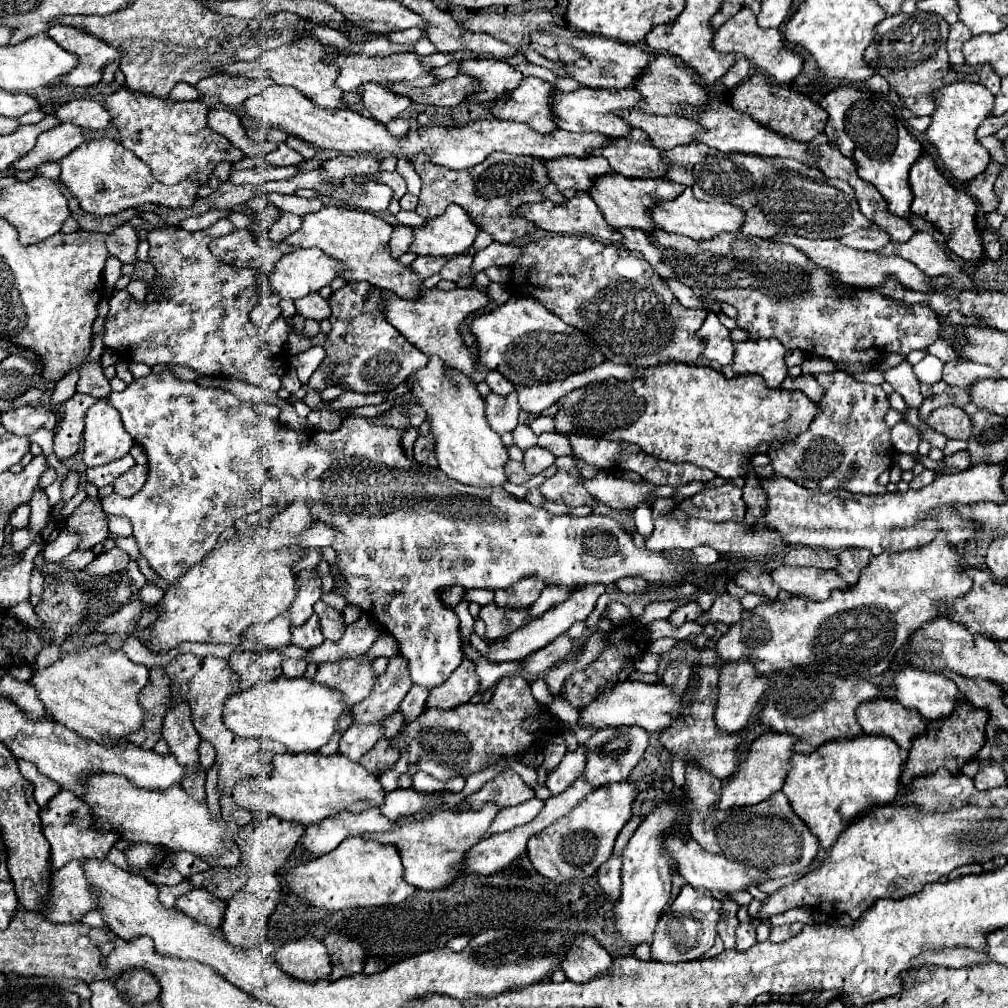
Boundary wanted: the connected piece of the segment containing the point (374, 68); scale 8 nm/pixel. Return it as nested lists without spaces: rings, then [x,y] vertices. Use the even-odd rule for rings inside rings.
[[[396,53],[392,57],[364,57],[364,55],[330,55],[328,61],[336,63],[340,67],[340,75],[336,79],[336,85],[342,91],[354,91],[358,89],[362,83],[370,83],[370,81],[404,81],[408,85],[414,87],[430,87],[432,83],[440,83],[434,77],[434,69],[428,65],[422,65],[420,55],[416,53]]]

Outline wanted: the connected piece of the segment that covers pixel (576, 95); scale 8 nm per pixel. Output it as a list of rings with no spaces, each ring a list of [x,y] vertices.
[[[582,87],[572,93],[558,93],[554,97],[554,121],[564,131],[586,131],[588,129],[620,129],[620,131],[598,131],[608,137],[628,137],[632,127],[616,115],[622,107],[636,107],[642,101],[642,95],[636,89],[622,89],[622,91],[606,91],[606,89],[590,89]]]

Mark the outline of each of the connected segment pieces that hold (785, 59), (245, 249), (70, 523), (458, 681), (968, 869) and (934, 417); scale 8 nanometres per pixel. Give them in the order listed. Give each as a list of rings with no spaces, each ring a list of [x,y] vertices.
[[[744,5],[732,19],[728,19],[714,35],[714,41],[712,41],[714,49],[722,51],[722,53],[738,53],[738,55],[746,55],[756,69],[760,69],[762,73],[774,77],[776,83],[786,83],[786,81],[792,81],[800,71],[802,71],[802,65],[804,65],[804,57],[794,51],[782,37],[780,37],[780,31],[778,29],[762,29],[758,23],[756,23],[756,15],[752,13],[752,9],[748,5]]]
[[[236,229],[226,237],[218,237],[210,245],[212,255],[236,265],[236,267],[250,267],[258,269],[264,275],[272,275],[276,263],[282,259],[282,251],[274,247],[260,247],[256,239],[246,229]]]
[[[86,497],[82,501],[82,505],[64,521],[64,529],[68,529],[70,533],[78,535],[78,551],[88,551],[92,549],[94,545],[102,543],[106,537],[108,537],[108,517],[106,513],[102,511],[102,499],[100,497]]]
[[[462,659],[460,667],[448,681],[438,685],[436,689],[430,689],[430,697],[426,701],[426,707],[438,707],[438,709],[452,709],[460,703],[468,703],[472,695],[476,693],[476,669],[470,659]]]
[[[972,863],[972,865],[964,865],[964,867],[954,869],[954,871],[948,875],[948,879],[958,879],[958,877],[962,877],[962,875],[980,875],[980,873],[982,873],[982,865]]]
[[[954,405],[934,409],[930,413],[930,417],[928,417],[928,425],[934,431],[944,433],[948,439],[964,439],[964,441],[968,441],[970,435],[972,435],[970,417],[960,407],[954,407]]]

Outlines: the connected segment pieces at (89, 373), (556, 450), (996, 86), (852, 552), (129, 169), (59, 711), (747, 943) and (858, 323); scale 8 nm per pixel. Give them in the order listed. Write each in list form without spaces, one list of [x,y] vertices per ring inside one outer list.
[[[98,361],[96,363],[82,363],[82,367],[80,367],[80,381],[78,381],[76,391],[92,395],[96,399],[108,397],[108,393],[112,389],[110,389],[108,379],[102,373],[102,367],[98,367]]]
[[[554,431],[554,433],[542,433],[542,435],[538,437],[538,445],[544,447],[544,449],[548,449],[548,451],[552,451],[556,457],[560,457],[560,455],[570,455],[570,457],[574,457],[572,445],[570,445],[568,437],[562,435],[562,433],[556,433],[556,431]]]
[[[978,65],[976,73],[980,75],[980,83],[988,87],[994,95],[1000,91],[1000,75],[990,65]]]
[[[844,549],[838,553],[840,559],[840,567],[836,569],[844,581],[848,581],[850,585],[858,583],[860,573],[870,565],[872,553],[868,553],[868,549]]]
[[[108,137],[92,139],[80,145],[80,149],[72,151],[68,157],[64,157],[64,161],[60,161],[60,167],[62,167],[60,181],[78,199],[80,209],[96,217],[116,215],[124,209],[150,203],[170,209],[188,209],[198,199],[198,189],[200,189],[200,183],[194,179],[184,179],[176,185],[164,185],[164,183],[160,185],[160,181],[154,179],[152,171],[144,161],[140,161],[132,151],[128,151],[126,147]]]
[[[104,645],[86,647],[86,649],[78,649],[78,651],[62,655],[62,659],[52,663],[50,667],[34,671],[30,683],[36,687],[40,701],[44,703],[48,713],[52,717],[56,717],[58,723],[66,725],[68,729],[72,729],[78,735],[92,739],[96,743],[128,741],[130,733],[138,731],[146,717],[146,709],[140,705],[140,693],[148,683],[148,669],[132,663],[124,651],[108,653],[108,649],[104,649]]]
[[[740,923],[736,929],[736,949],[746,951],[756,943],[756,931],[752,923]]]
[[[620,229],[624,235],[622,245],[632,251],[640,251],[644,259],[664,279],[678,279],[680,283],[698,289],[704,297],[724,301],[738,311],[738,327],[750,333],[750,339],[778,339],[786,349],[800,349],[808,355],[832,359],[844,373],[856,375],[874,369],[880,359],[890,353],[910,353],[914,349],[926,349],[940,335],[940,323],[936,313],[926,305],[904,305],[902,301],[884,297],[876,289],[854,289],[838,283],[838,277],[828,269],[812,263],[800,249],[784,243],[772,243],[760,237],[748,237],[744,233],[724,233],[712,241],[694,241],[666,231],[656,231],[654,243],[648,233],[640,229]]]

